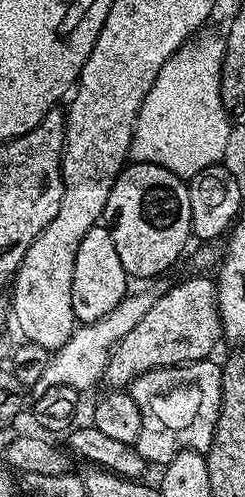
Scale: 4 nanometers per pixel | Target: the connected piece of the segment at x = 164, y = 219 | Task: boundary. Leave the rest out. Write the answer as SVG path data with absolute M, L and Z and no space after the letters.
M134 162L127 165L119 174L116 184L112 184L105 217L110 218L108 229L112 236L112 244L116 244L116 253L120 255L120 264L124 264L126 273L131 279L154 278L157 274L164 273L169 266L176 265L178 257L185 252L186 241L191 241L192 238L189 191L189 185L178 175L168 172L168 168L160 168L151 162Z

